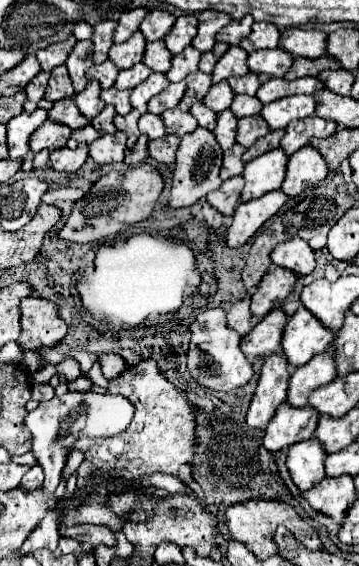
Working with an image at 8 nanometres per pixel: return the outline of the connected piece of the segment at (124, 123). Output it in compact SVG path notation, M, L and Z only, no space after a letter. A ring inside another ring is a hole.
M131 110L127 116L115 116L117 130L123 130L127 134L127 146L133 146L135 140L139 138L139 128L137 128L139 116L141 114L137 110Z

